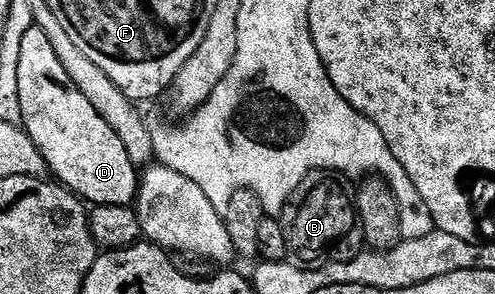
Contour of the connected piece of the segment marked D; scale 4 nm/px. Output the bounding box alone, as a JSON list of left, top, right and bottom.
[20,26,140,206]

